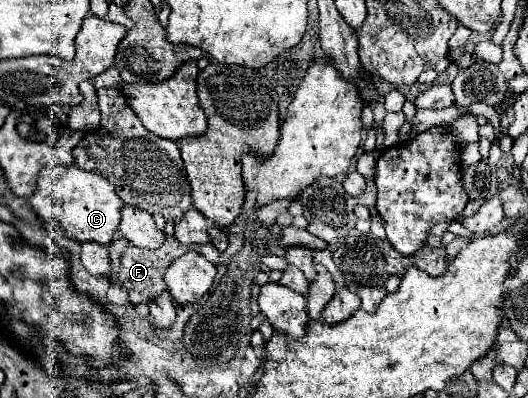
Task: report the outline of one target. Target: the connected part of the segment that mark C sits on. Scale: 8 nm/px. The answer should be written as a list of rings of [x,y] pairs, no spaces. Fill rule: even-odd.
[[[75,165],[45,167],[39,175],[37,191],[27,199],[27,203],[37,217],[45,221],[57,221],[61,229],[67,235],[71,235],[75,241],[79,243],[95,241],[101,245],[109,245],[113,241],[119,227],[119,217],[121,217],[119,211],[123,207],[123,201],[115,193],[115,187],[105,177],[83,171]]]

